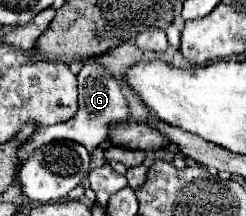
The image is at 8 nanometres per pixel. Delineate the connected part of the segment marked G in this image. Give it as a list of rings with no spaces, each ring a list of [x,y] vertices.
[[[93,60],[85,62],[83,70],[77,76],[77,82],[79,82],[79,110],[73,116],[73,120],[67,120],[63,124],[53,124],[49,128],[39,128],[35,130],[35,134],[23,140],[17,148],[17,168],[21,168],[21,164],[27,162],[27,158],[31,158],[31,154],[35,154],[39,146],[45,146],[47,142],[55,142],[55,140],[79,142],[89,150],[89,154],[93,154],[93,150],[97,150],[103,142],[107,142],[111,126],[115,122],[125,122],[129,118],[129,106],[121,92],[119,80],[109,76],[103,66],[99,66]]]

